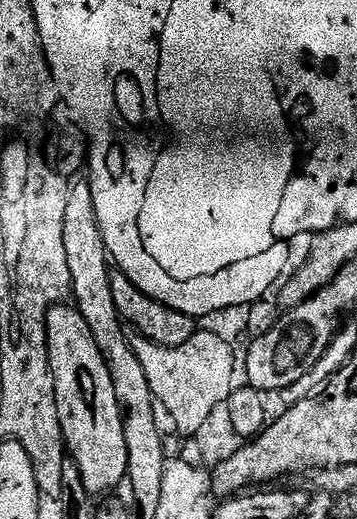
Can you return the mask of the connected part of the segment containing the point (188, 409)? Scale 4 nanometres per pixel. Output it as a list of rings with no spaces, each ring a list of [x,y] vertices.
[[[199,331],[187,343],[183,343],[174,349],[165,349],[162,345],[156,345],[154,341],[148,341],[140,335],[132,338],[133,350],[139,355],[139,363],[143,363],[143,371],[147,371],[147,383],[151,387],[154,398],[165,405],[171,418],[178,425],[180,436],[189,435],[195,437],[205,420],[211,415],[215,407],[226,403],[230,393],[235,388],[233,382],[233,350],[234,346],[219,339],[218,335]]]

